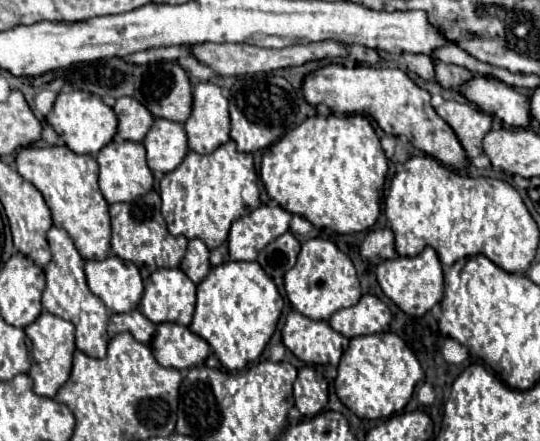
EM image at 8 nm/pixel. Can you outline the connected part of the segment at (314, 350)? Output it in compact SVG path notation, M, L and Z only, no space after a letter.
M297 311L287 315L283 327L283 343L297 359L311 365L329 364L337 367L343 351L335 347L332 338L346 340L327 321L313 321Z

